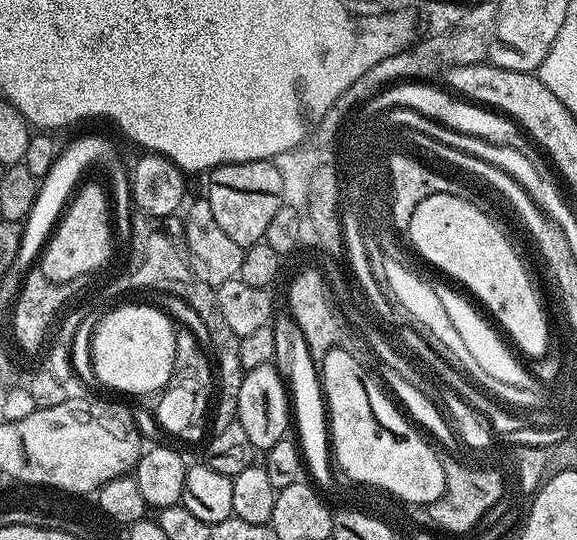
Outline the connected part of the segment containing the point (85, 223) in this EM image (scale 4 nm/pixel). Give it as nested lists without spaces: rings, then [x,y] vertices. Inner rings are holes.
[[[98,186],[84,187],[71,200],[66,215],[60,218],[57,219],[40,254],[40,267],[44,275],[52,281],[68,282],[84,273],[101,271],[101,266],[109,260],[110,249],[114,246],[113,240],[110,239],[112,206],[108,201],[107,191],[105,194]]]

